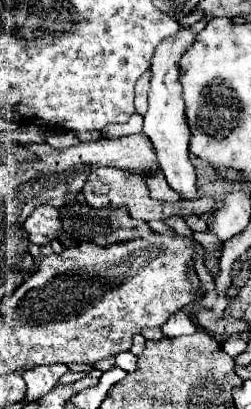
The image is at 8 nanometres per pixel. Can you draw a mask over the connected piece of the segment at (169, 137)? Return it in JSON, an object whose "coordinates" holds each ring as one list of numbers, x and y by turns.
{"coordinates":[[179,30,173,38,167,38,167,42,161,42,161,46,157,46,155,56,151,60,151,82,149,82,149,108,143,124,143,132,151,138,157,156,159,156,159,164,161,170,169,182,169,186,185,200,195,200,197,198,197,174,195,174,195,166,191,164,189,158,189,138,191,138,191,130,185,118,185,102,183,102,183,90,181,90,181,82,179,82,179,58,185,52,185,48,189,46,189,42,193,42,195,34,191,34,189,30]]}

